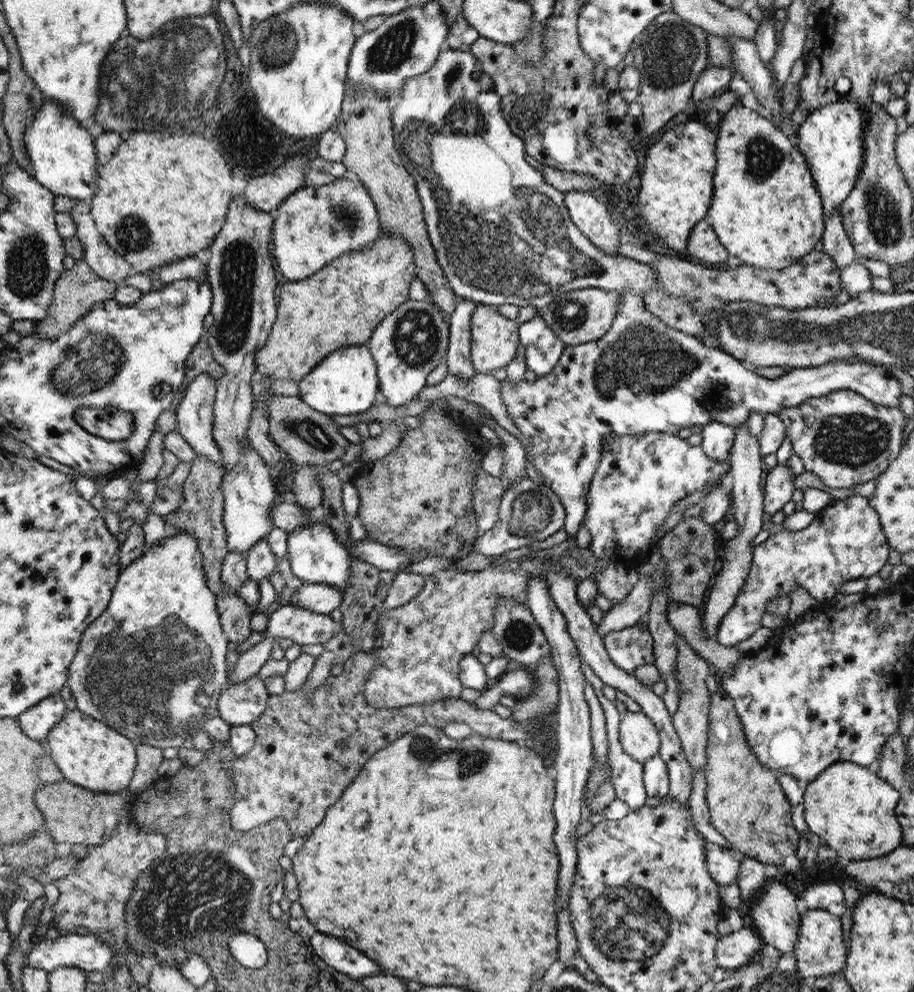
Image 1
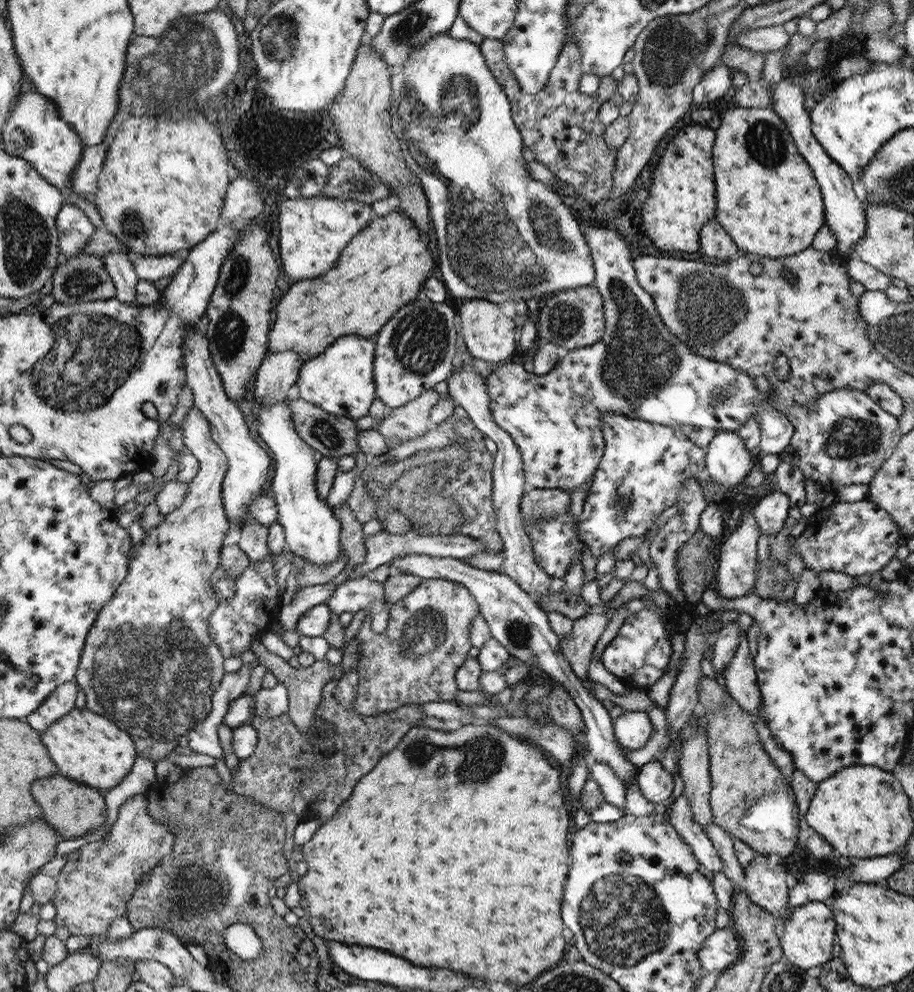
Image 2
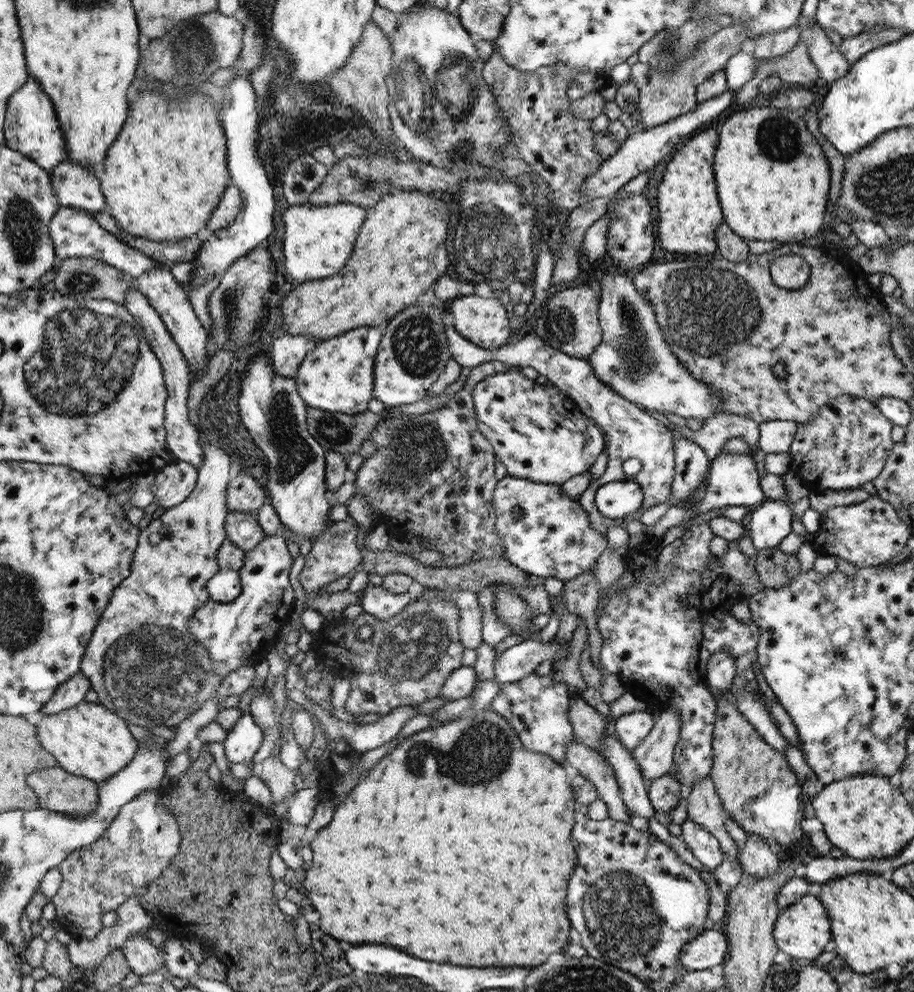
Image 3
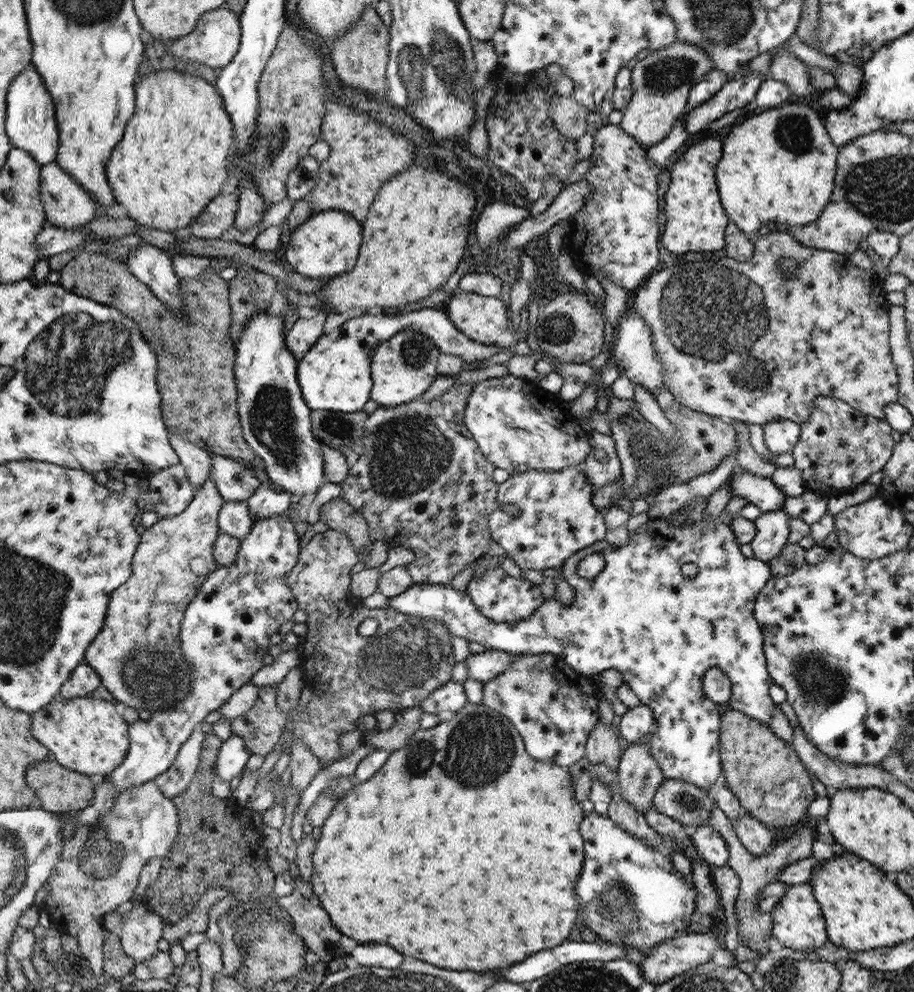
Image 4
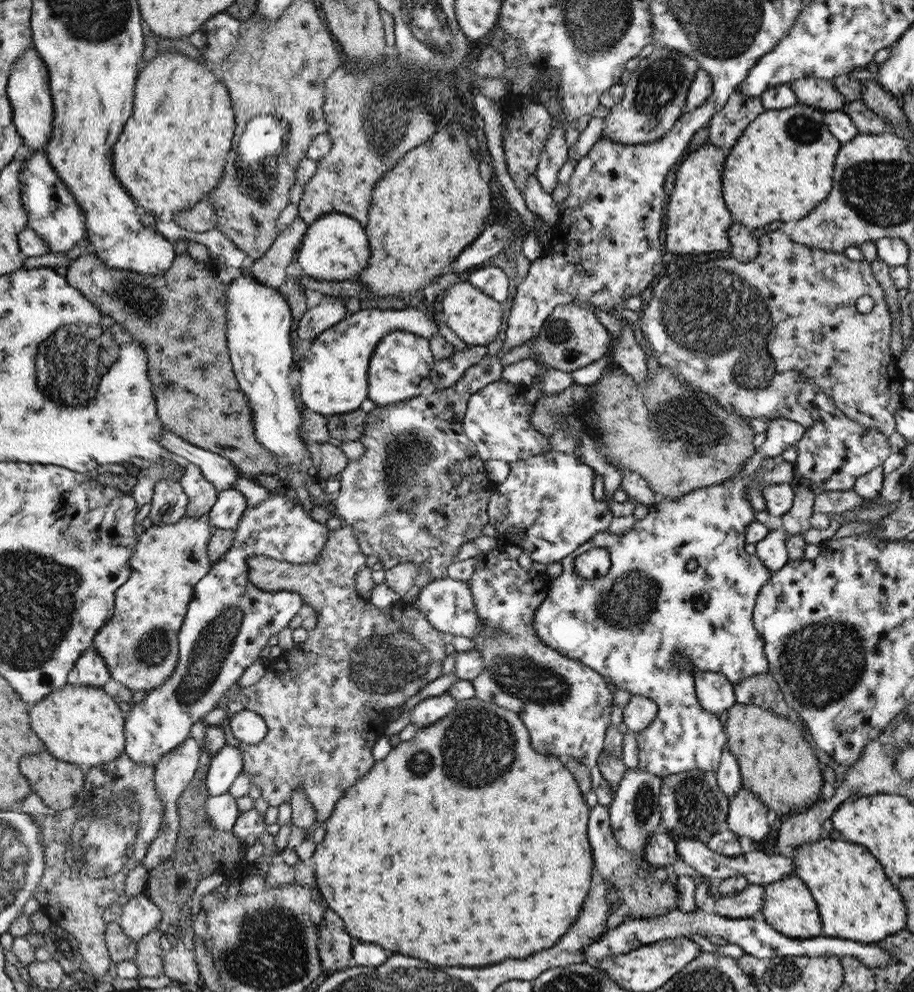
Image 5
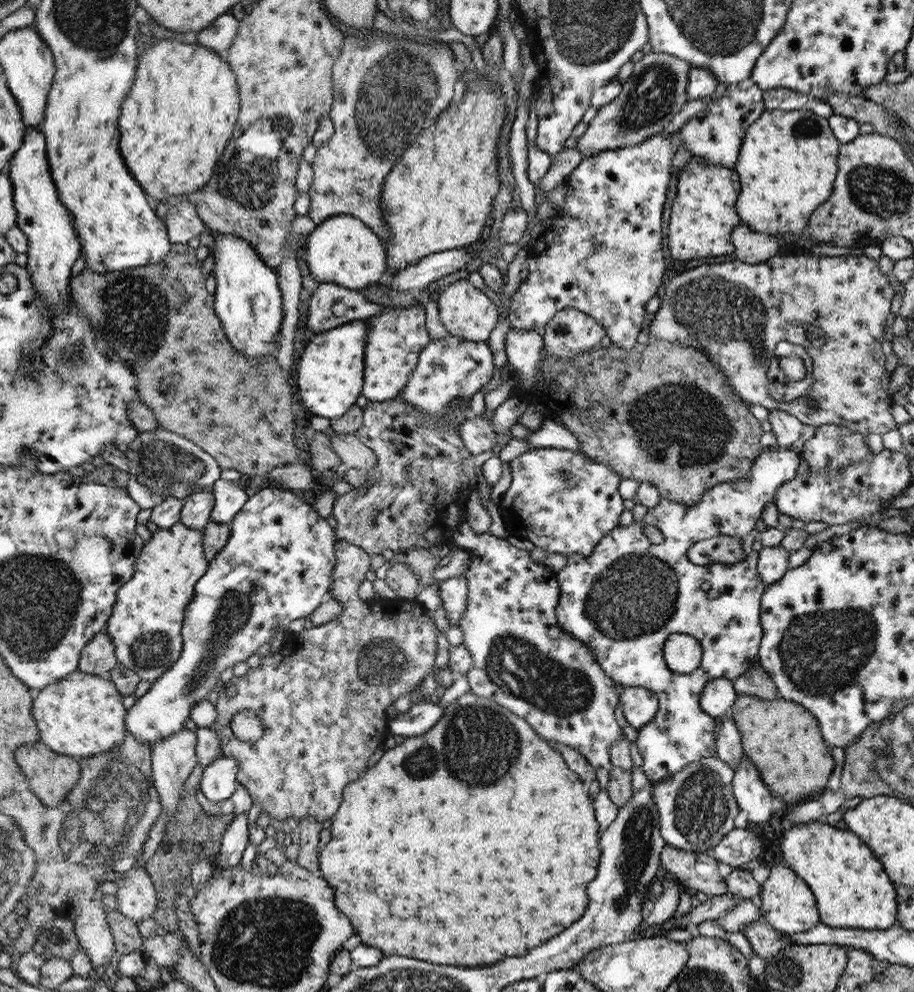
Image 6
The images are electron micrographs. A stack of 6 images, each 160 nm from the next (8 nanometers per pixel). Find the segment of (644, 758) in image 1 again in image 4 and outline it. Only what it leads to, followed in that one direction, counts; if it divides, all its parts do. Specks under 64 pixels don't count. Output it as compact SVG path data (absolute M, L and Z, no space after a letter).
M640 704L635 708L629 709L626 714L620 718L620 726L617 733L624 745L629 745L642 736L646 736L648 732L654 730L655 718L652 710L648 706Z

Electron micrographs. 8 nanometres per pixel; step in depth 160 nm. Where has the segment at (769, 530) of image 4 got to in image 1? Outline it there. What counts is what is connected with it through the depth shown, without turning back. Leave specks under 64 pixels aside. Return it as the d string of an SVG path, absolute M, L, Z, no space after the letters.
M777 464L764 475L764 509L773 515L790 502L795 484L792 480L792 470L789 465Z

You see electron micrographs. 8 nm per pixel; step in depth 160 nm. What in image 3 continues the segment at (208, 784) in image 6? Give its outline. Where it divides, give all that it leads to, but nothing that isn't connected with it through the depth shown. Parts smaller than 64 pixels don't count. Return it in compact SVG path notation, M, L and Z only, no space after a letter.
M243 715L222 743L228 763L250 764L263 744L263 731L251 715Z

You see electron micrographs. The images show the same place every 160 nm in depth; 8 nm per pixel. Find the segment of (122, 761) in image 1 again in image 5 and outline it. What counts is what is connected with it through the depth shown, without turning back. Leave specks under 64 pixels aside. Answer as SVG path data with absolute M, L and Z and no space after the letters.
M69 684L66 687L51 693L44 701L38 702L30 710L30 718L34 718L34 730L42 734L42 742L54 758L63 762L73 763L83 770L88 770L99 765L112 763L124 752L124 716L112 695L102 687L86 687Z

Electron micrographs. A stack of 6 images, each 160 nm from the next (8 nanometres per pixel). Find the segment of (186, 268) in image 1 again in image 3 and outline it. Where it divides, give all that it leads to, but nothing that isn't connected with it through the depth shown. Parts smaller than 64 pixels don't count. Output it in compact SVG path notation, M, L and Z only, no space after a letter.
M64 206L61 210L58 210L57 217L54 217L50 222L49 232L52 236L53 246L57 247L57 255L60 261L73 257L101 259L118 268L118 270L134 276L135 279L148 273L158 264L143 252L120 241L116 234L111 234L101 228L92 214L78 208Z

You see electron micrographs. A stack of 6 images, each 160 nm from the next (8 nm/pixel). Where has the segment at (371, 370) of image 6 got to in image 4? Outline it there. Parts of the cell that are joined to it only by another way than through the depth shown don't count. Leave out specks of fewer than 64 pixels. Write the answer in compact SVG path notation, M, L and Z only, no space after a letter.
M402 329L391 340L378 346L373 356L373 399L380 407L404 405L418 399L438 376L441 350L432 339L416 329Z

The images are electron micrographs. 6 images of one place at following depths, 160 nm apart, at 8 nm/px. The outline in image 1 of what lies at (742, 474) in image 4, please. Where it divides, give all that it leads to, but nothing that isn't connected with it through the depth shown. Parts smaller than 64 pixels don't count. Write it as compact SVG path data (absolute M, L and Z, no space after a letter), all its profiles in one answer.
M711 422L703 426L701 446L714 461L729 462L737 431L723 422Z

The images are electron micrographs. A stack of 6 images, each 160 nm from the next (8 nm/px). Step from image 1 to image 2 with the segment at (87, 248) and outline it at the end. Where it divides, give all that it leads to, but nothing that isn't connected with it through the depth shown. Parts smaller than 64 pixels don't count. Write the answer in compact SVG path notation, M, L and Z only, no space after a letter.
M110 251L100 257L105 260L106 268L113 276L113 282L116 284L117 298L123 303L140 307L136 300L136 285L138 284L138 276L134 272L134 266L130 259L131 255L124 251Z

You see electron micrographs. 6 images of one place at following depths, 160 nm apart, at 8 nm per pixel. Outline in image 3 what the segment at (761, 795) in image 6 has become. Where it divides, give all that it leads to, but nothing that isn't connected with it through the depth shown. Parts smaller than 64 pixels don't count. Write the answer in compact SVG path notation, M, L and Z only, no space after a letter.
M748 833L748 836L737 854L743 872L755 878L766 878L775 874L781 864L776 849L757 834Z

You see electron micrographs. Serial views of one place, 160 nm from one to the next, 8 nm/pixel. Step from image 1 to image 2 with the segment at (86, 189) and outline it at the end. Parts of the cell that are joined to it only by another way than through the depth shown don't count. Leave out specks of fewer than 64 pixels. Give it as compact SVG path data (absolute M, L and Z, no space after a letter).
M30 90L14 101L10 116L2 124L4 148L18 158L24 158L61 192L71 190L73 172L86 147L80 135L60 115L51 98Z

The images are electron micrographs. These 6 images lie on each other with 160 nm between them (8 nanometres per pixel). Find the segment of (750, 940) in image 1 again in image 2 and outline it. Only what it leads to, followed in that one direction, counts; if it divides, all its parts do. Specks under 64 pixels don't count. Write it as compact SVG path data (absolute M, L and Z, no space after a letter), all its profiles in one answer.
M732 927L716 929L702 945L698 959L706 973L724 971L736 963L741 954L741 942Z

